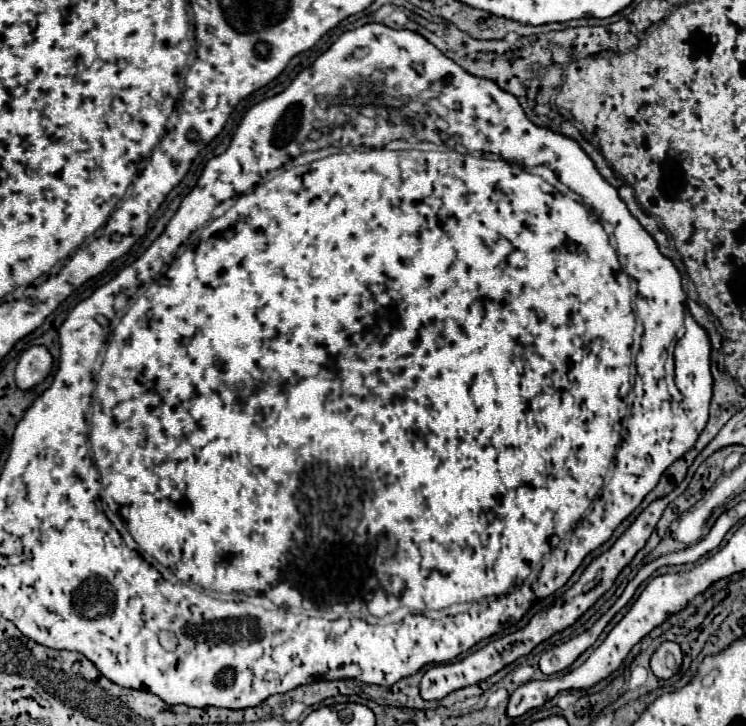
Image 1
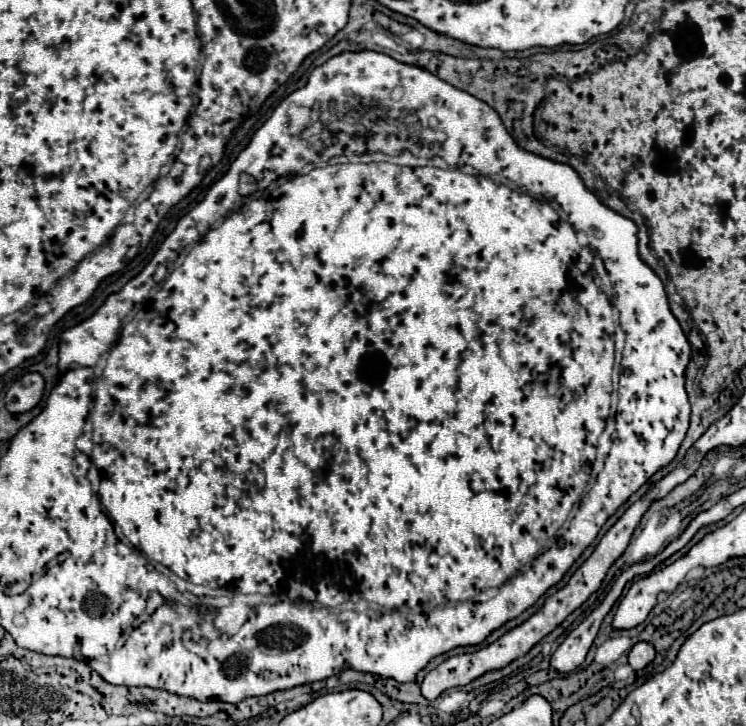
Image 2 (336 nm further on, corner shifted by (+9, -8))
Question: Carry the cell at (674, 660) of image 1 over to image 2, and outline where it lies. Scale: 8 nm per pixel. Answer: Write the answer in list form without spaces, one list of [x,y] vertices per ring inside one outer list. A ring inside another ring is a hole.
[[[636,643],[628,653],[628,663],[632,669],[640,671],[646,665],[650,665],[654,661],[654,657],[656,657],[656,651],[650,643]]]

